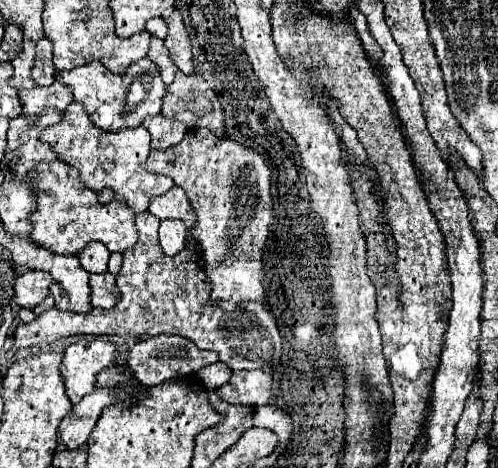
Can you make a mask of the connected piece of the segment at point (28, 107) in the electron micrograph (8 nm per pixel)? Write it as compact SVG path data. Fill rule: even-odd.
M53 82L51 86L35 86L31 90L19 90L19 100L23 106L23 116L31 122L39 118L47 108L55 108L65 112L65 108L73 102L73 94L65 84Z

